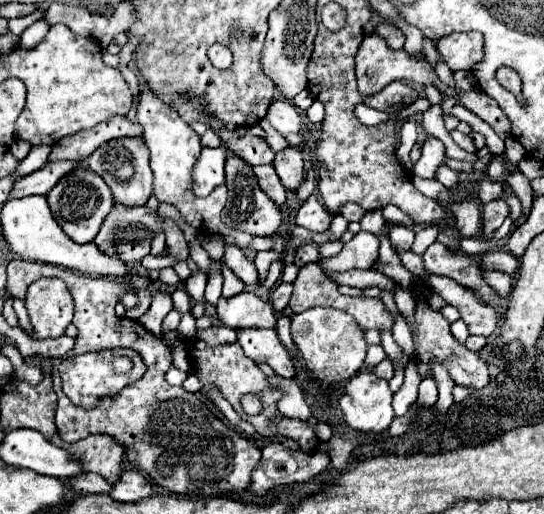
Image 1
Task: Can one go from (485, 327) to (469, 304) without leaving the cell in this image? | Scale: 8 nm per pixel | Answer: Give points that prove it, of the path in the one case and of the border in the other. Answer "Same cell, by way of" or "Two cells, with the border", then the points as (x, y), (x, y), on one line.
Same cell, by way of (486, 312)

